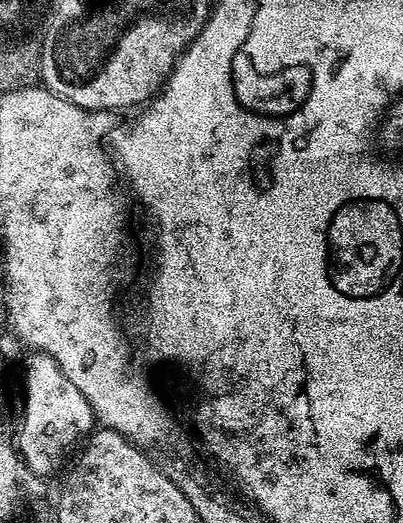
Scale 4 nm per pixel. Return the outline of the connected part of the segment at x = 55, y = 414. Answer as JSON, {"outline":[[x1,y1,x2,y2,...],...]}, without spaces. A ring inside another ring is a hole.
{"outline":[[29,354,24,363,24,424,20,427,18,450,35,475,49,477,64,463,68,450,93,430,90,401,62,373,54,357]]}

